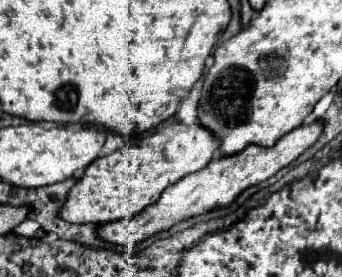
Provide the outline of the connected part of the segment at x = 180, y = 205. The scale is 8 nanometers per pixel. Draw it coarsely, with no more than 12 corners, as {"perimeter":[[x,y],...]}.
{"perimeter":[[304,124],[272,148],[246,146],[168,186],[132,220],[98,226],[134,248],[294,162],[322,134]]}

